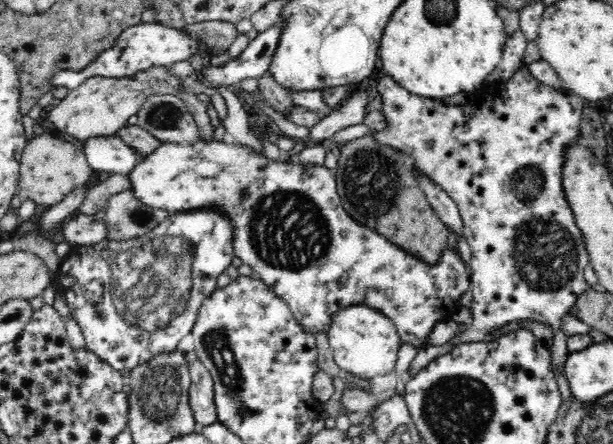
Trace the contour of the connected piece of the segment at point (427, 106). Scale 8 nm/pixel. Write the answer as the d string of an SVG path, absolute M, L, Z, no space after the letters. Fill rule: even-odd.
M525 64L519 66L509 80L498 82L497 90L491 94L474 95L464 105L446 105L442 101L420 98L387 74L380 76L377 90L383 99L381 111L386 116L386 127L372 132L371 136L409 156L414 168L445 189L456 202L463 221L463 235L471 247L472 322L441 346L425 344L419 348L409 373L417 374L435 358L452 351L456 344L488 341L495 330L513 320L550 324L554 333L550 349L552 369L555 373L564 370L570 353L583 351L593 343L590 334L567 337L560 329L561 318L570 312L581 294L591 289L583 276L590 259L561 186L563 150L580 135L579 124L587 100L539 82Z

